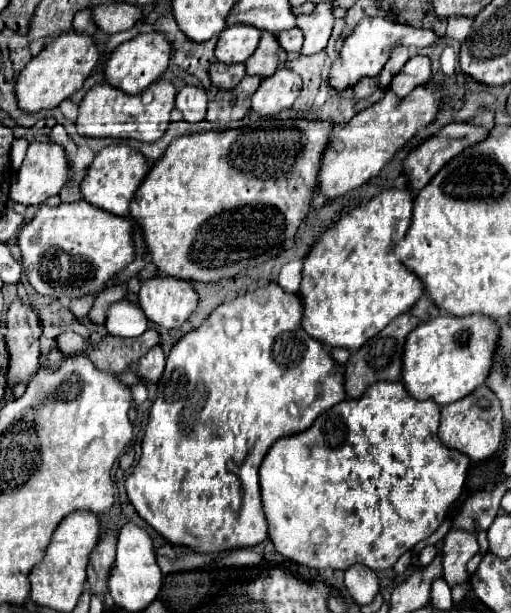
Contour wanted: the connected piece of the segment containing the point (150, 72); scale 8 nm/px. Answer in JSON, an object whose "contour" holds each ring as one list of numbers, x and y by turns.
{"contour":[[157,32,139,34,131,40,123,42,121,46,117,46,111,52,111,56,107,58,105,68,103,68,105,82,117,90,123,90,125,94,141,94,149,84,159,80,159,76,169,66,171,54,173,54,173,48,169,46,169,42,163,34,157,34]]}

